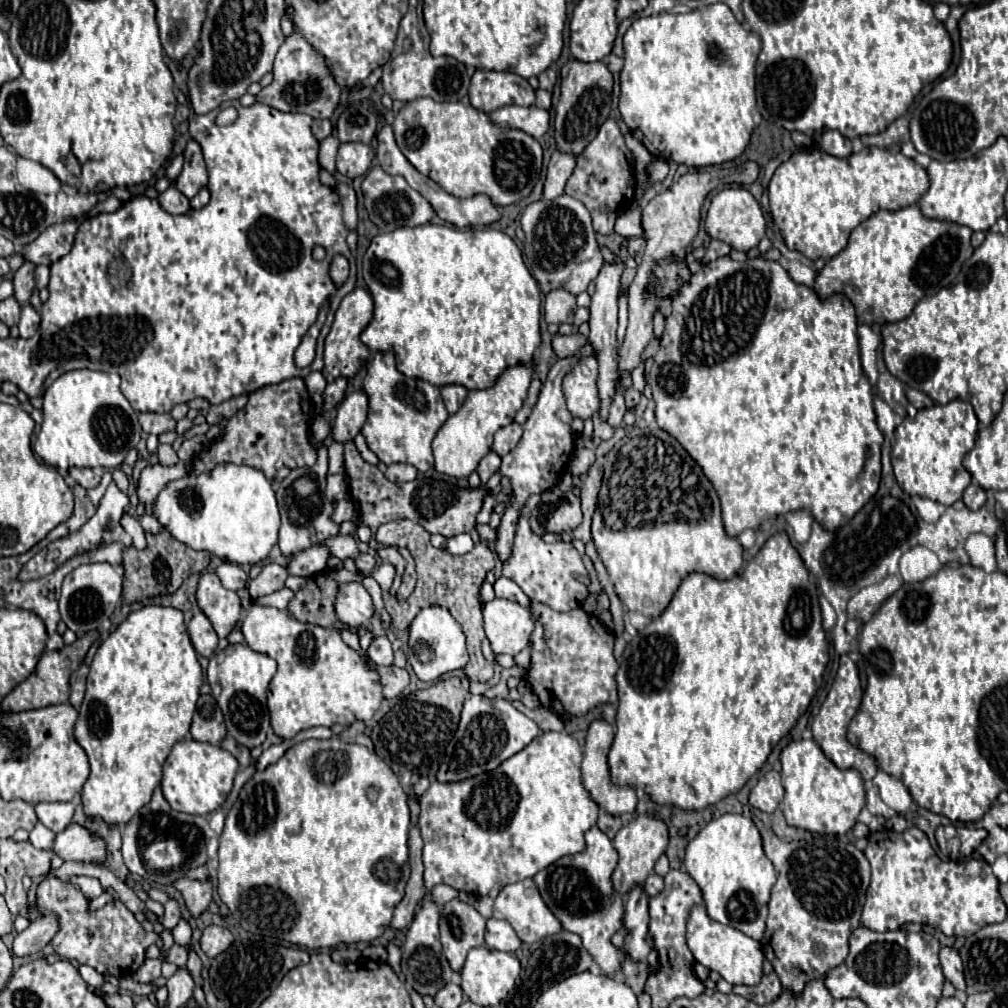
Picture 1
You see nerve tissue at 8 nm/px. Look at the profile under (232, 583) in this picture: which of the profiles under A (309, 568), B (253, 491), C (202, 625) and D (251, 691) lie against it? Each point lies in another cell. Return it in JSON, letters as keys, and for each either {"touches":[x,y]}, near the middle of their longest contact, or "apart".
{"A":"apart","B":{"touches":[234,562]},"C":"apart","D":"apart"}

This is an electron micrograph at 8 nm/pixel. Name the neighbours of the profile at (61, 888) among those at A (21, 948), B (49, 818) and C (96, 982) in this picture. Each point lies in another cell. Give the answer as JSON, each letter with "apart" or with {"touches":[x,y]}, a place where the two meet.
{"A":{"touches":[57,922]},"B":"apart","C":{"touches":[91,967]}}

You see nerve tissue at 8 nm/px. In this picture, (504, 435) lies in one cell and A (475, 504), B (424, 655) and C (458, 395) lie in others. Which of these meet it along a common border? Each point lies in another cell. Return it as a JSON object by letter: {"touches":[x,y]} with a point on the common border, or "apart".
{"A":"apart","B":"apart","C":"apart"}

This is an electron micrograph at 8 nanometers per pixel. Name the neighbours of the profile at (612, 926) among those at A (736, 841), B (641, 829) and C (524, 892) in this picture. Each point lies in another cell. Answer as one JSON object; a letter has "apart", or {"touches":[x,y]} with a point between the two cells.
{"A":"apart","B":{"touches":[614,869]},"C":{"touches":[546,904]}}

